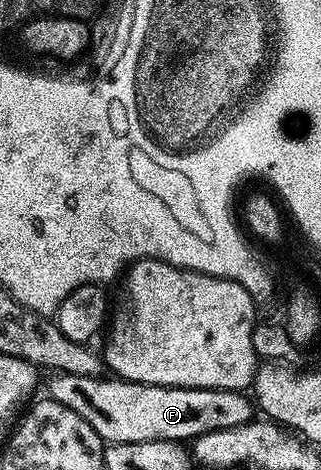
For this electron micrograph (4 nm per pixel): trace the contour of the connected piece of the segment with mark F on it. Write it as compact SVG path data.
M56 373L48 381L47 396L51 400L70 407L105 443L150 443L151 441L191 442L203 433L216 432L218 429L234 428L253 420L254 405L251 400L244 398L245 394L231 389L178 389L171 385L140 385L137 381L111 379L104 381L100 377L79 377L69 373Z

